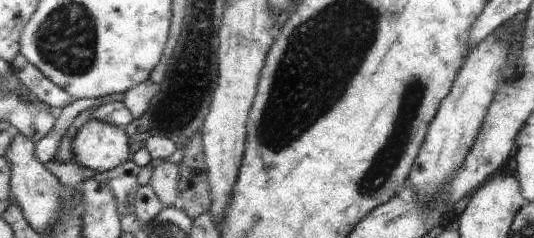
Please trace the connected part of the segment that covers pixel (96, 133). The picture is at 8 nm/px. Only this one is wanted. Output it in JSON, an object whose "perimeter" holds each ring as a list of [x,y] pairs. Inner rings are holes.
{"perimeter":[[[91,118],[76,135],[74,153],[80,166],[109,172],[132,159],[130,145],[126,128]]]}

